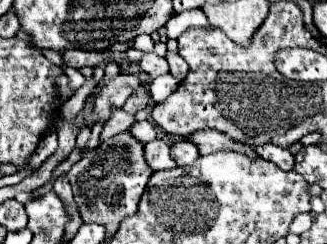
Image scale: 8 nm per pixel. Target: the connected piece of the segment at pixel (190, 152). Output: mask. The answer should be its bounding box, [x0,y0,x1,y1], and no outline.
[172,140,200,166]

